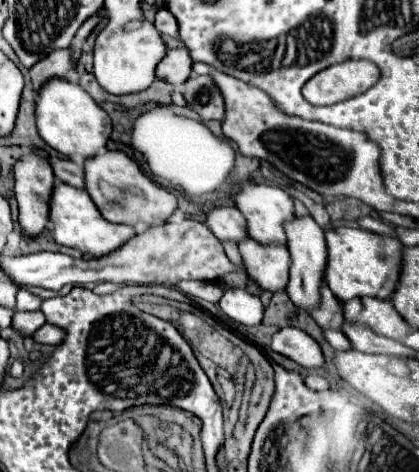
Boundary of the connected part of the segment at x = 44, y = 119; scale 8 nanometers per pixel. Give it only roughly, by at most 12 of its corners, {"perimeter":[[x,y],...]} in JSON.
{"perimeter":[[67,78],[39,88],[39,136],[89,158],[111,134],[107,112]]}

